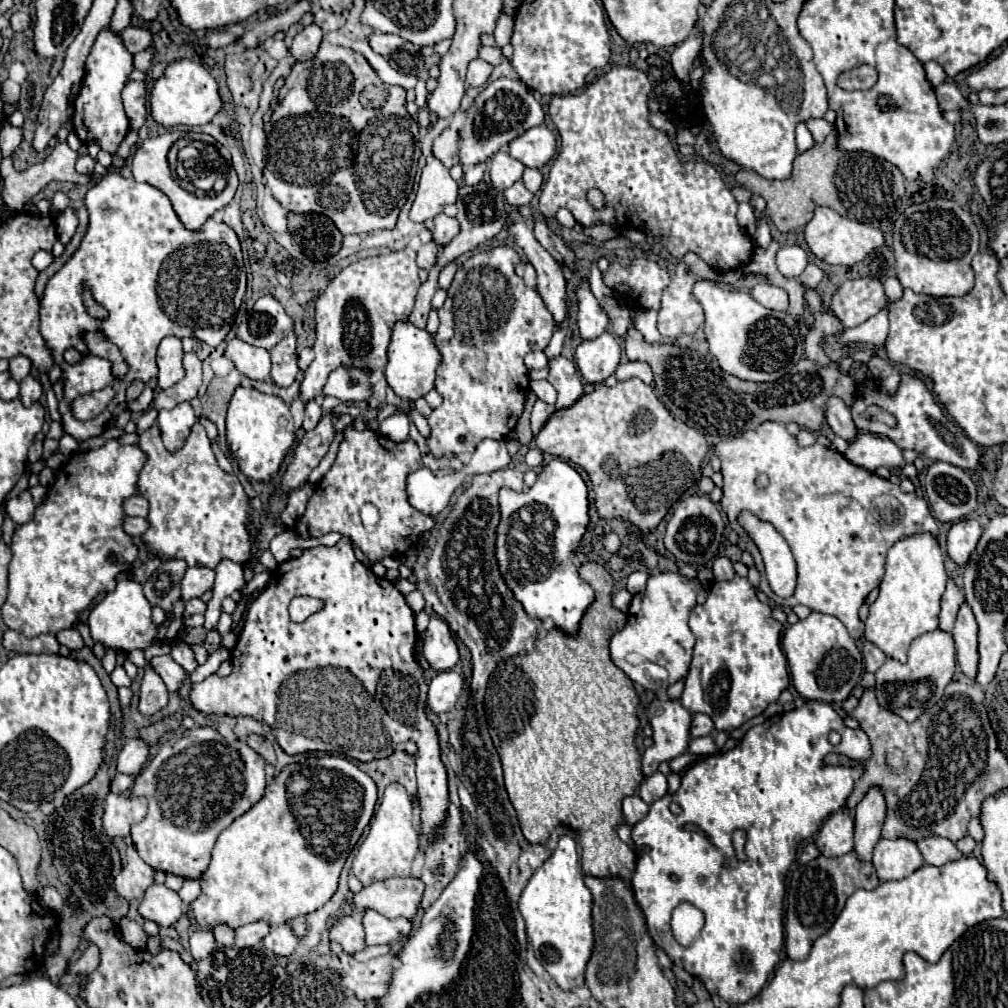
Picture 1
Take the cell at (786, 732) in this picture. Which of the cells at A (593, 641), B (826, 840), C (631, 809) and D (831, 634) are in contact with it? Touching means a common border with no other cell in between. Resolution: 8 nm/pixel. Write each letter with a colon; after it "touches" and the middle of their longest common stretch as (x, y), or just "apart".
A: touches (634, 866)
B: touches (825, 820)
C: touches (643, 817)
D: touches (818, 700)

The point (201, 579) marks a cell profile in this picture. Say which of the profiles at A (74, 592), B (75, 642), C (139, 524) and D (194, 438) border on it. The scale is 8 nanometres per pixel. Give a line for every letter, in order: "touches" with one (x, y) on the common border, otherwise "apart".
A: apart
B: apart
C: apart
D: touches (202, 566)

